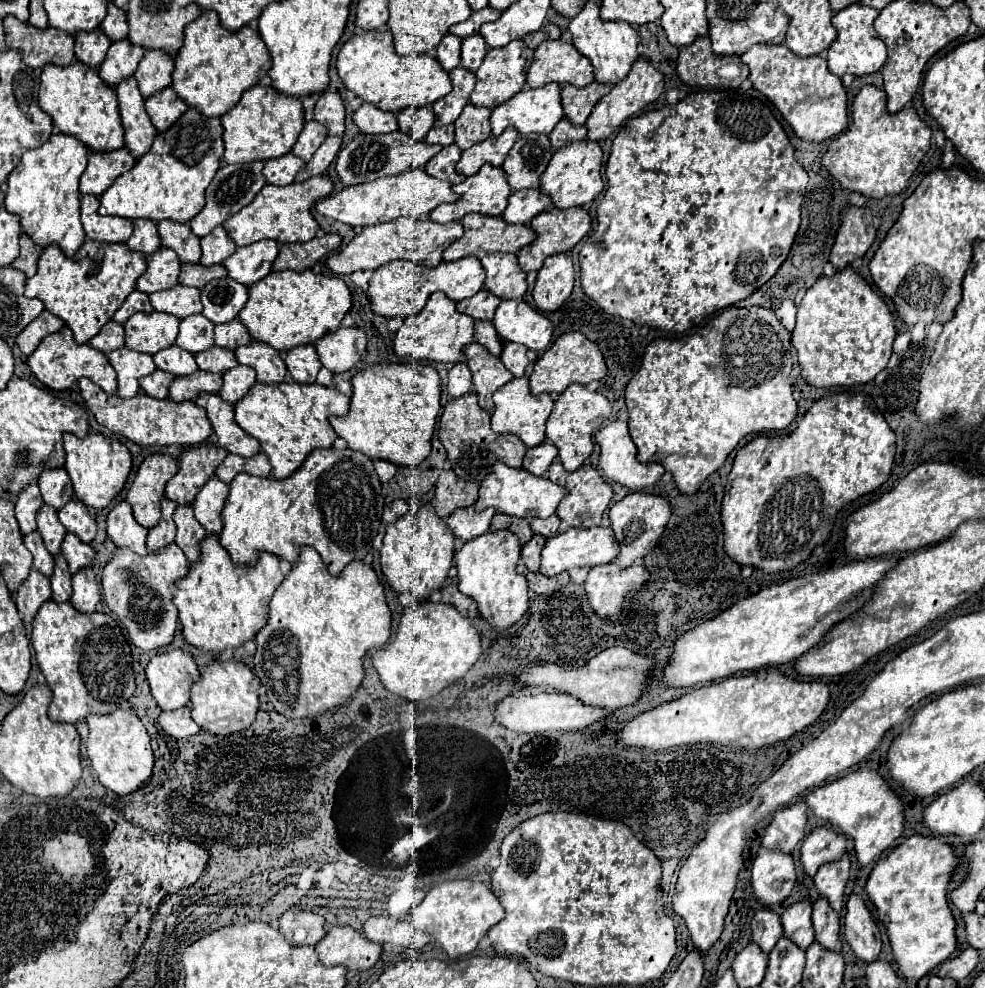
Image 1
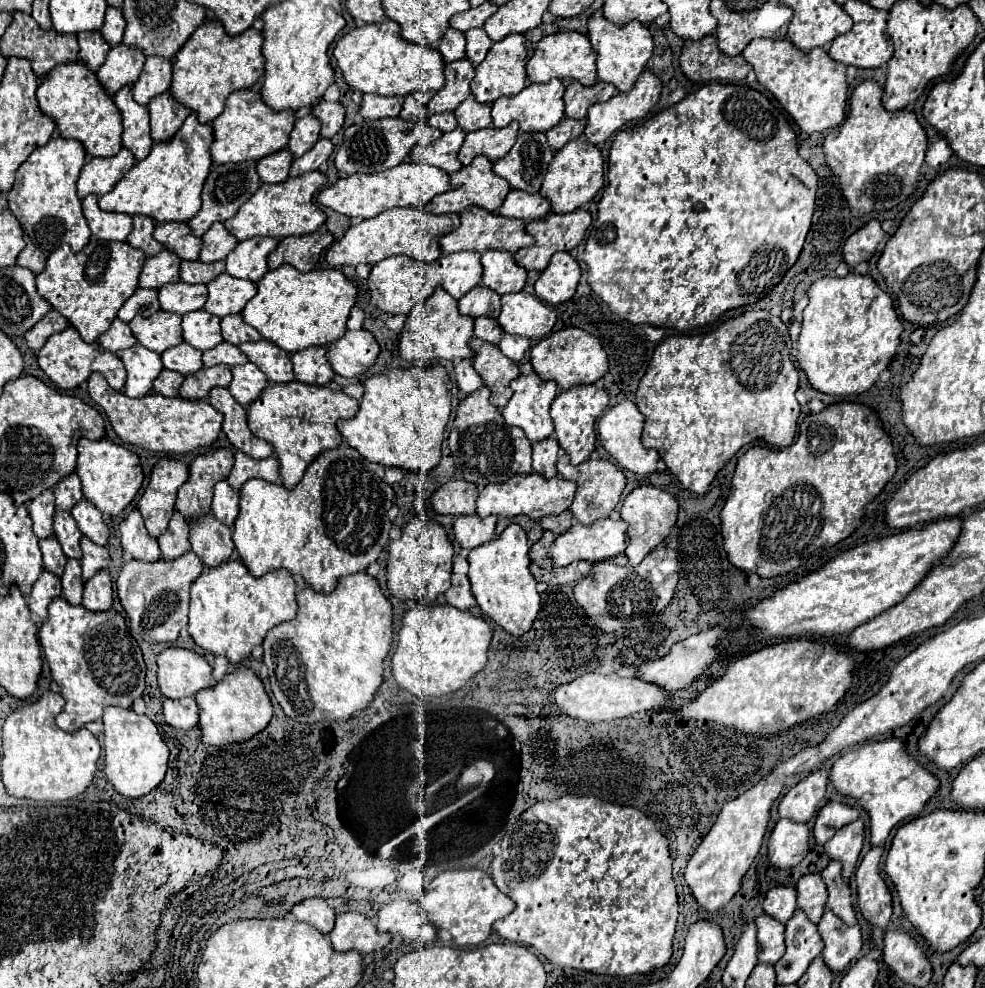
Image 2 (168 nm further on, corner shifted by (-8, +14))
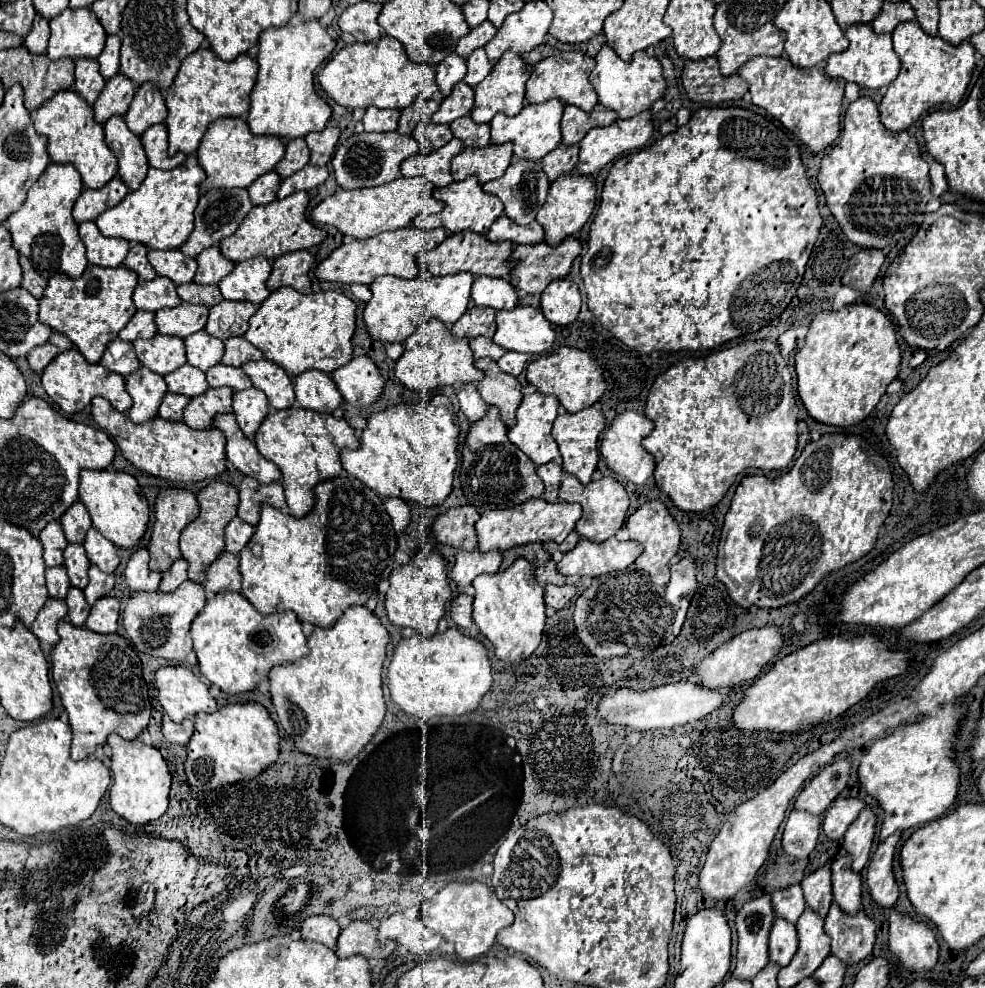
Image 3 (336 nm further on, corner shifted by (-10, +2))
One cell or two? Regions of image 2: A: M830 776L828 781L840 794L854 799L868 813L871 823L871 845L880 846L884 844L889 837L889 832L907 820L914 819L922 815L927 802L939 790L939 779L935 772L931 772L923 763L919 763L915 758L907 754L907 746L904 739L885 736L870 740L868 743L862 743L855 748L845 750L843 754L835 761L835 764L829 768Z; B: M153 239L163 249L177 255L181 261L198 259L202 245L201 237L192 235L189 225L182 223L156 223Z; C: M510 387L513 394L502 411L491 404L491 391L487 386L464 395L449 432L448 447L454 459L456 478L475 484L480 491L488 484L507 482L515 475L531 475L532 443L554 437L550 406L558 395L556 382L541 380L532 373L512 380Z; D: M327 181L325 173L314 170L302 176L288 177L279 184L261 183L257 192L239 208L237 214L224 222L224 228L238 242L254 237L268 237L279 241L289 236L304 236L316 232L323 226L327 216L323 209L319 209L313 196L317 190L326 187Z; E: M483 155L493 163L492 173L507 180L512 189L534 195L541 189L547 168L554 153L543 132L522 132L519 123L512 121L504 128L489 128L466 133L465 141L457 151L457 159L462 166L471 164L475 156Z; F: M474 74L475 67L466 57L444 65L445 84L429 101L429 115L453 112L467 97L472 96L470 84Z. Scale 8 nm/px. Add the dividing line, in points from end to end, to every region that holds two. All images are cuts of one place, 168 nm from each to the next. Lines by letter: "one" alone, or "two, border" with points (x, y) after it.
A: one
B: one
C: two, border (502, 411), (501, 415), (505, 422), (517, 426), (531, 443)
D: one
E: two, border (520, 131), (515, 138), (514, 144), (493, 163)
F: one

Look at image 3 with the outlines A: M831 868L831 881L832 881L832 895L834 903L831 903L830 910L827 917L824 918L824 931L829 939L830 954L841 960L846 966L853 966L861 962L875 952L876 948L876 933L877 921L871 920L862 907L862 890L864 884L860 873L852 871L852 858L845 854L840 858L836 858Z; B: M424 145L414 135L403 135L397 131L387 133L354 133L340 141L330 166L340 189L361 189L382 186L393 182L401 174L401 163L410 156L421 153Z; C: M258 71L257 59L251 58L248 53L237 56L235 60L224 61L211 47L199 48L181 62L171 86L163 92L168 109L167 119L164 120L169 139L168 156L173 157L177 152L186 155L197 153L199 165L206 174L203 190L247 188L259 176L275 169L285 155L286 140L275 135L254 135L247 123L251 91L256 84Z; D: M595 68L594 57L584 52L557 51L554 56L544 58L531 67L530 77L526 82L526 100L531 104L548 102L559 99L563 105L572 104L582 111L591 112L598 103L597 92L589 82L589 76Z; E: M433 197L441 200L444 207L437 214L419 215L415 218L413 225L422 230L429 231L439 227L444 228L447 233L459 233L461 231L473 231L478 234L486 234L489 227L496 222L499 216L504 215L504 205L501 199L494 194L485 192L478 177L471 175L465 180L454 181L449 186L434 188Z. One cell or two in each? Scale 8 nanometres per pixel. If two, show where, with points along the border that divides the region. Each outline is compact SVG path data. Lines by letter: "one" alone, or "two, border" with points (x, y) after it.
A: two, border (834, 902), (849, 914), (862, 911)
B: one
C: two, border (245, 116), (223, 115), (215, 119), (208, 126), (196, 148), (196, 152)
D: one
E: one

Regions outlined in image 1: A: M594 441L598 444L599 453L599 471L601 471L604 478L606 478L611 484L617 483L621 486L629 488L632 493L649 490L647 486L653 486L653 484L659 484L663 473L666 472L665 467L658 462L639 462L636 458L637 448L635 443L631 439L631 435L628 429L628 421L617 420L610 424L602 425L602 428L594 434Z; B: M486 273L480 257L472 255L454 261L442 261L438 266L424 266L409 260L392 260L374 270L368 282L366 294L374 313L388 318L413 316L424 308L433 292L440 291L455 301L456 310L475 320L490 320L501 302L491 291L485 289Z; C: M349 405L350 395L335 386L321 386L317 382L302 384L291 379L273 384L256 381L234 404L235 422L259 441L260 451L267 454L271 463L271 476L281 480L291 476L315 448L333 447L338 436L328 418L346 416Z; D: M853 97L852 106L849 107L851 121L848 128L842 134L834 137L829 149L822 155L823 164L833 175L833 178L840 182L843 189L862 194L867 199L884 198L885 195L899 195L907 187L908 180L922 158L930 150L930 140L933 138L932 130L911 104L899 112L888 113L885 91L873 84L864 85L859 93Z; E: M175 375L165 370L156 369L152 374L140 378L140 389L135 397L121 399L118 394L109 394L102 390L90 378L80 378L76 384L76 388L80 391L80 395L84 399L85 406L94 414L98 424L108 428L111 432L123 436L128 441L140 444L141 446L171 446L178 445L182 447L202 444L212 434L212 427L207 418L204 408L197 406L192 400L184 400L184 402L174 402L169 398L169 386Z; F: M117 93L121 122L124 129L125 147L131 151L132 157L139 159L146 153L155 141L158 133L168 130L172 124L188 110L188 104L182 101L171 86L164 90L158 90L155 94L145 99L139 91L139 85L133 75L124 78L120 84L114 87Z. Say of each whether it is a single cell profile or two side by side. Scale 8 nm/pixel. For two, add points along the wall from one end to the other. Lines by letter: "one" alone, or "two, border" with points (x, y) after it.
A: one
B: two, border (483, 287), (469, 297), (456, 303)
C: one
D: one
E: two, border (141, 391), (154, 397), (168, 397)
F: two, border (146, 99), (144, 108), (158, 132)

